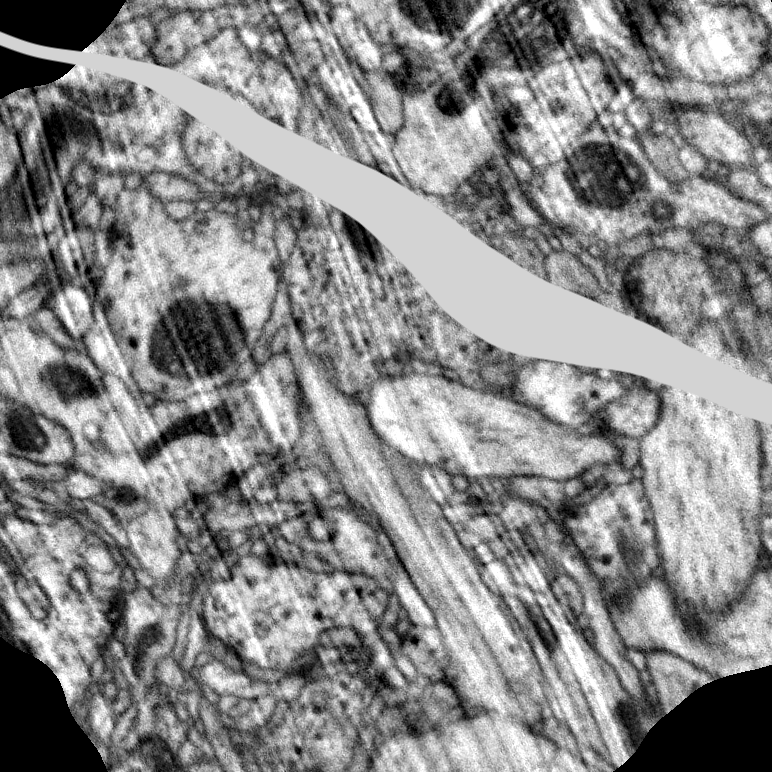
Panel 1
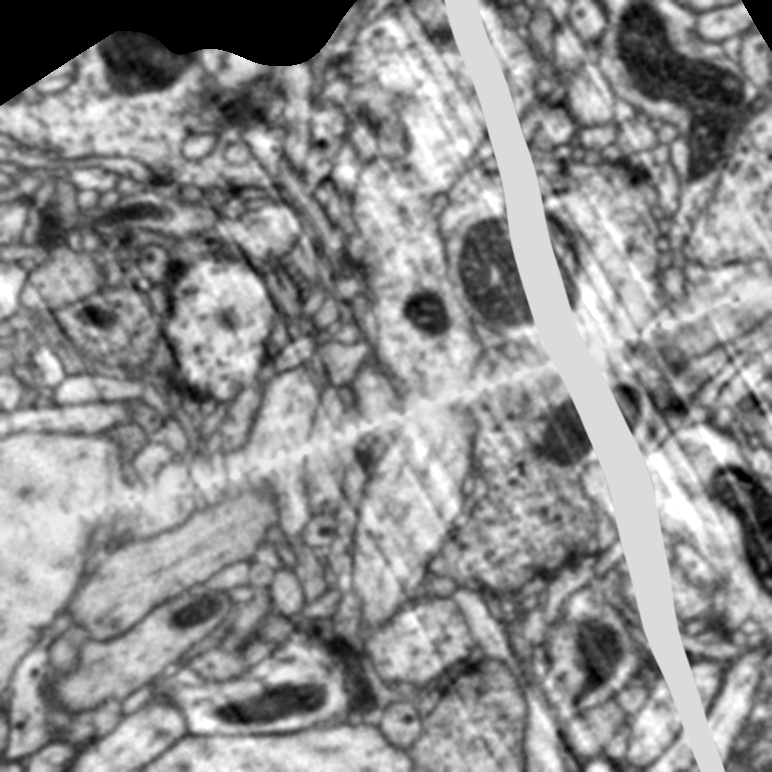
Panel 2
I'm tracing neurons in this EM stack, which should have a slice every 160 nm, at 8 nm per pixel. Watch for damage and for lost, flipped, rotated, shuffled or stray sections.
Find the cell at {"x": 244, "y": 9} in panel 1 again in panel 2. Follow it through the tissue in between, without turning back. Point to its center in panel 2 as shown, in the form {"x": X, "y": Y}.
{"x": 766, "y": 205}

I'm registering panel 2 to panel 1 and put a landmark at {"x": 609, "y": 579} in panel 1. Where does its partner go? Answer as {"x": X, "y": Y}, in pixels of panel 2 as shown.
{"x": 228, "y": 688}

